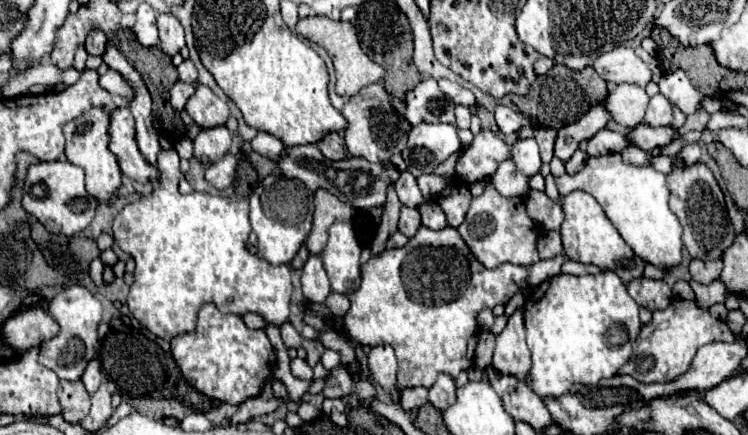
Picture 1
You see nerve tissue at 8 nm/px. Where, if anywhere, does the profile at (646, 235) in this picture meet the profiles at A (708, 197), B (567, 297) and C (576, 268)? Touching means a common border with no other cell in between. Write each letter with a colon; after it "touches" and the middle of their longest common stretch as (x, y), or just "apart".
A: touches (669, 205)
B: apart
C: apart

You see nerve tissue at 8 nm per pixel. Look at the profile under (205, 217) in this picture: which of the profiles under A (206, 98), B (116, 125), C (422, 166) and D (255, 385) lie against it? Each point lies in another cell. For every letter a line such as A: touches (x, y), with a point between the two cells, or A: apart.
A: apart
B: touches (158, 173)
C: apart
D: touches (197, 315)

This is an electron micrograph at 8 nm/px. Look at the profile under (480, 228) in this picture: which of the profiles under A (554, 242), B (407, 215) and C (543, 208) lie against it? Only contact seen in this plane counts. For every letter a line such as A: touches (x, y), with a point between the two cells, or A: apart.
A: touches (536, 246)
B: apart
C: touches (529, 215)

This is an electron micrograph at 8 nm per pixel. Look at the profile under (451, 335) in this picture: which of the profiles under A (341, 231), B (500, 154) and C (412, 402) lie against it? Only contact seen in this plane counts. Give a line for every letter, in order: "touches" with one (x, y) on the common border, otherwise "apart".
A: touches (359, 283)
B: touches (462, 180)
C: touches (416, 386)

